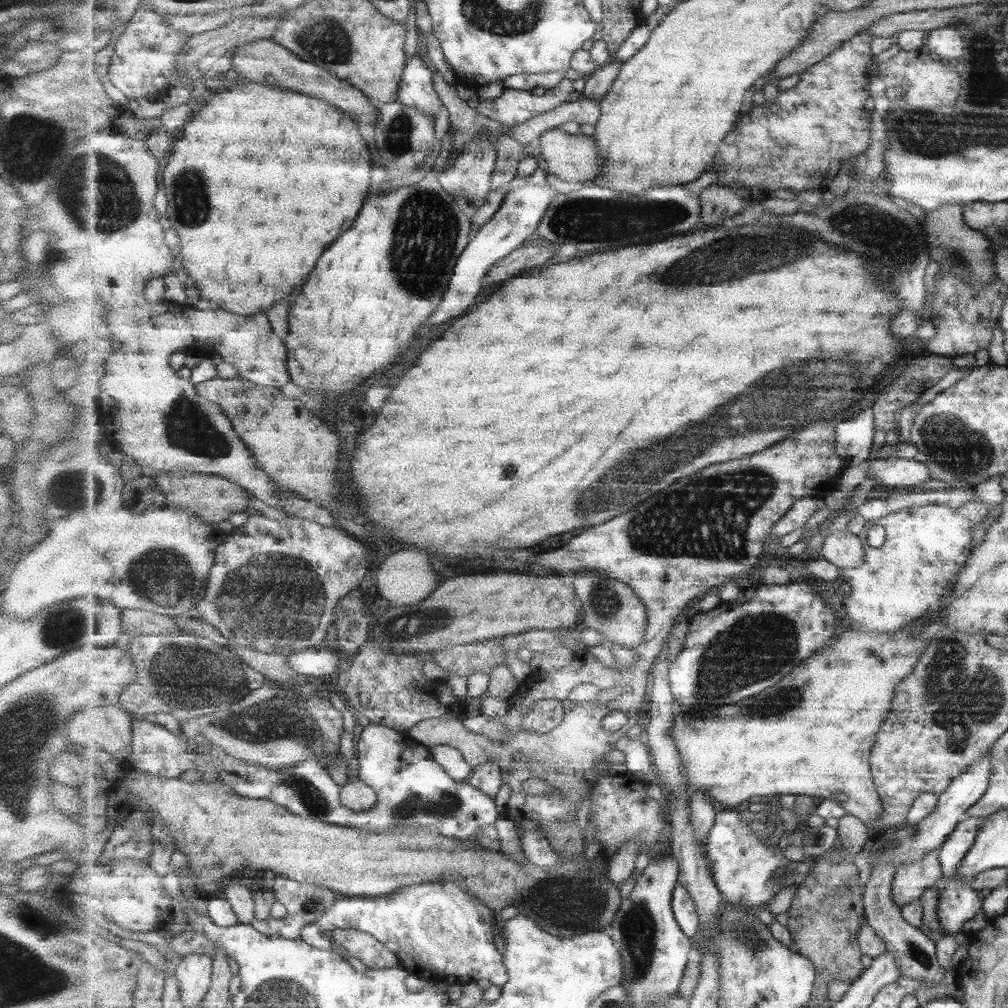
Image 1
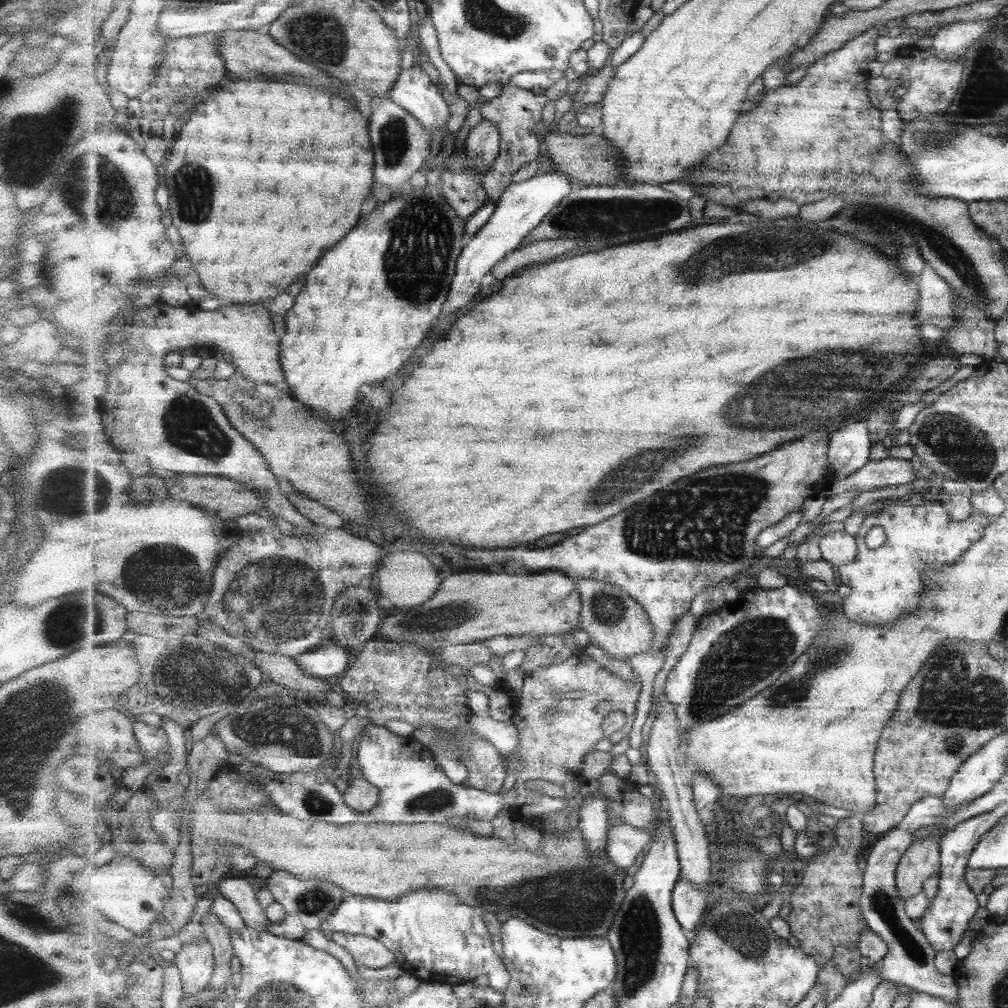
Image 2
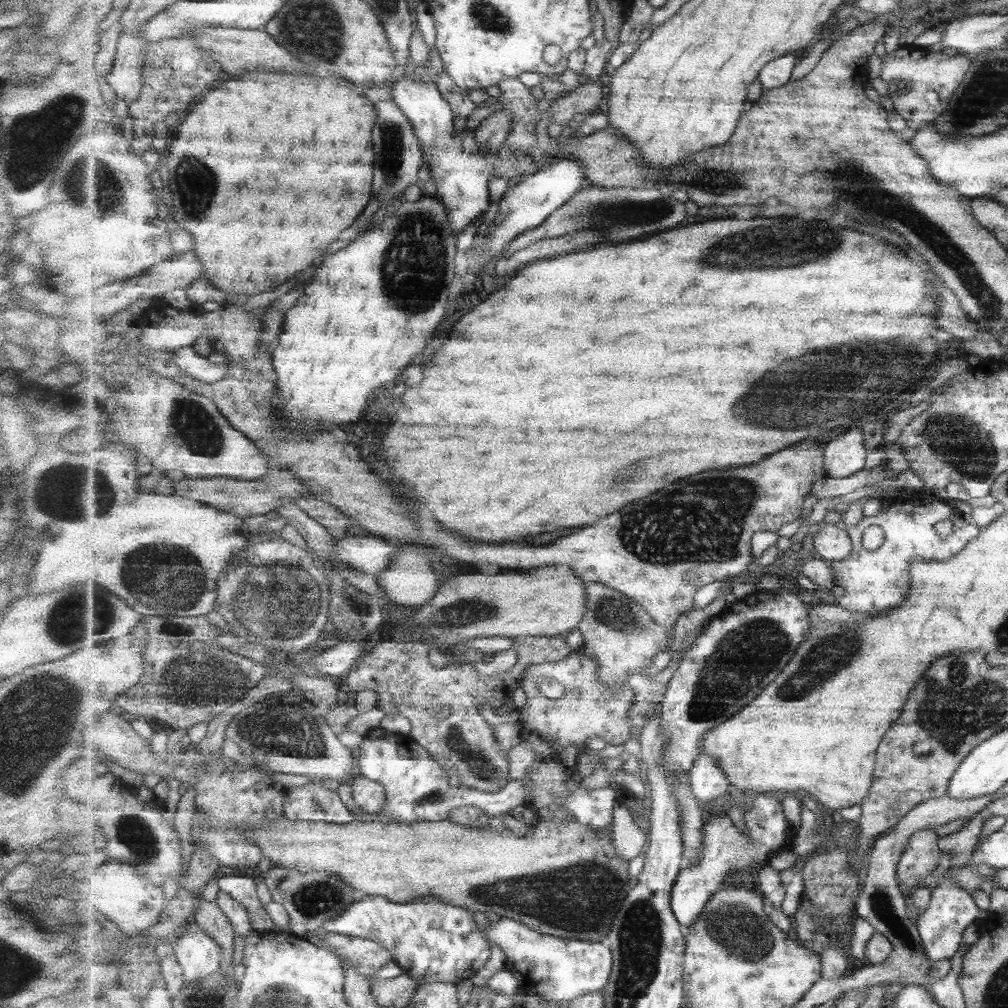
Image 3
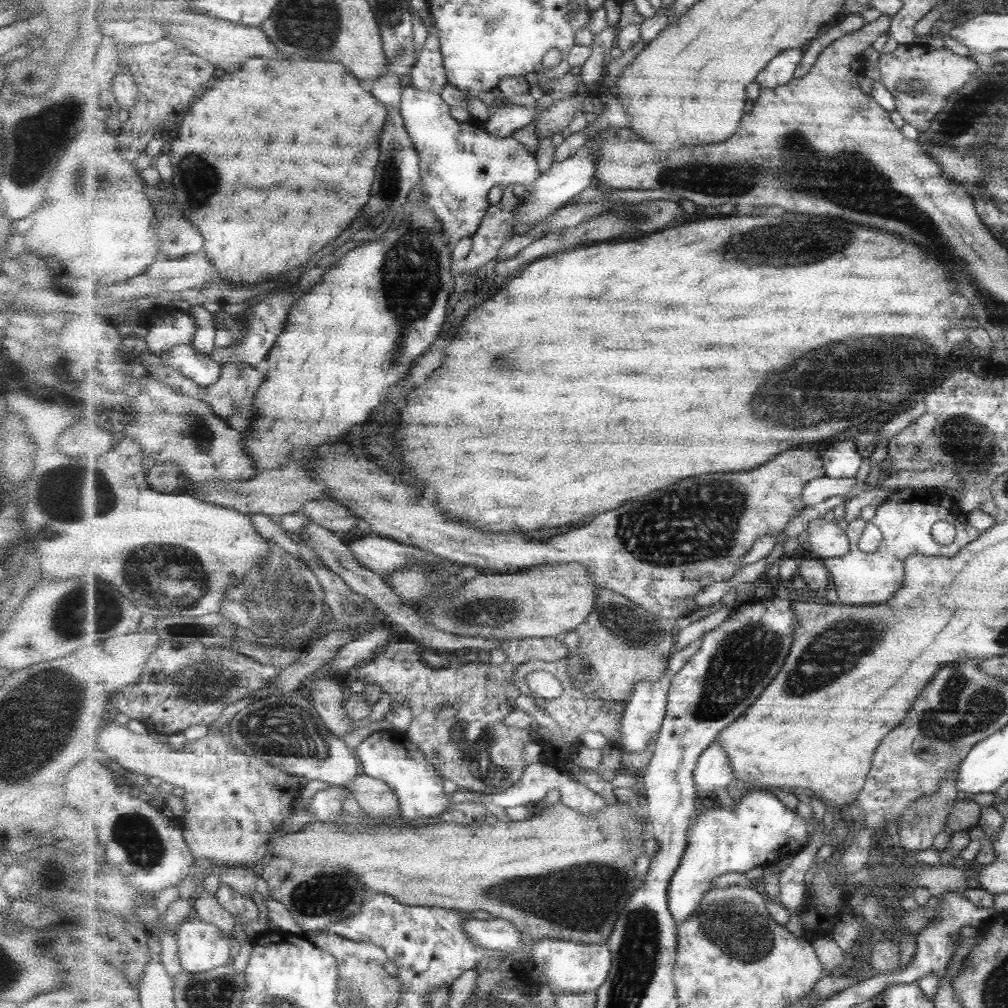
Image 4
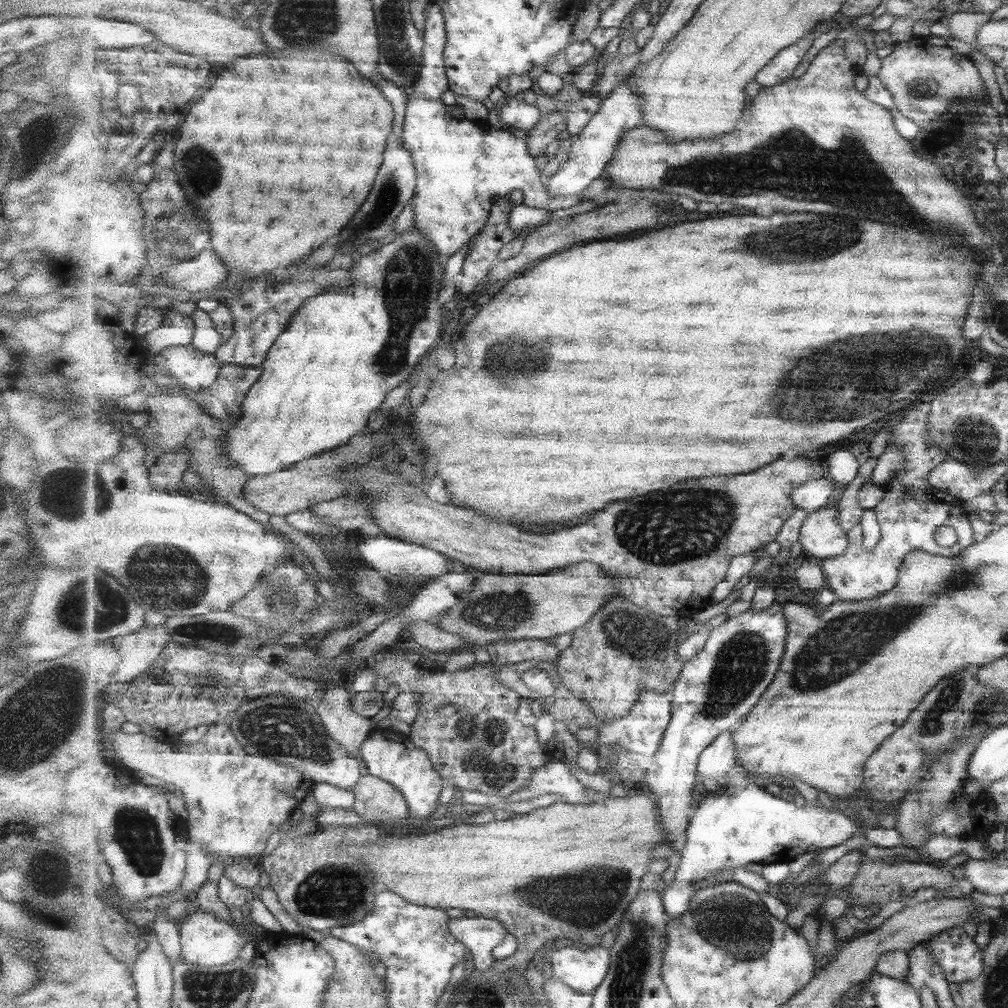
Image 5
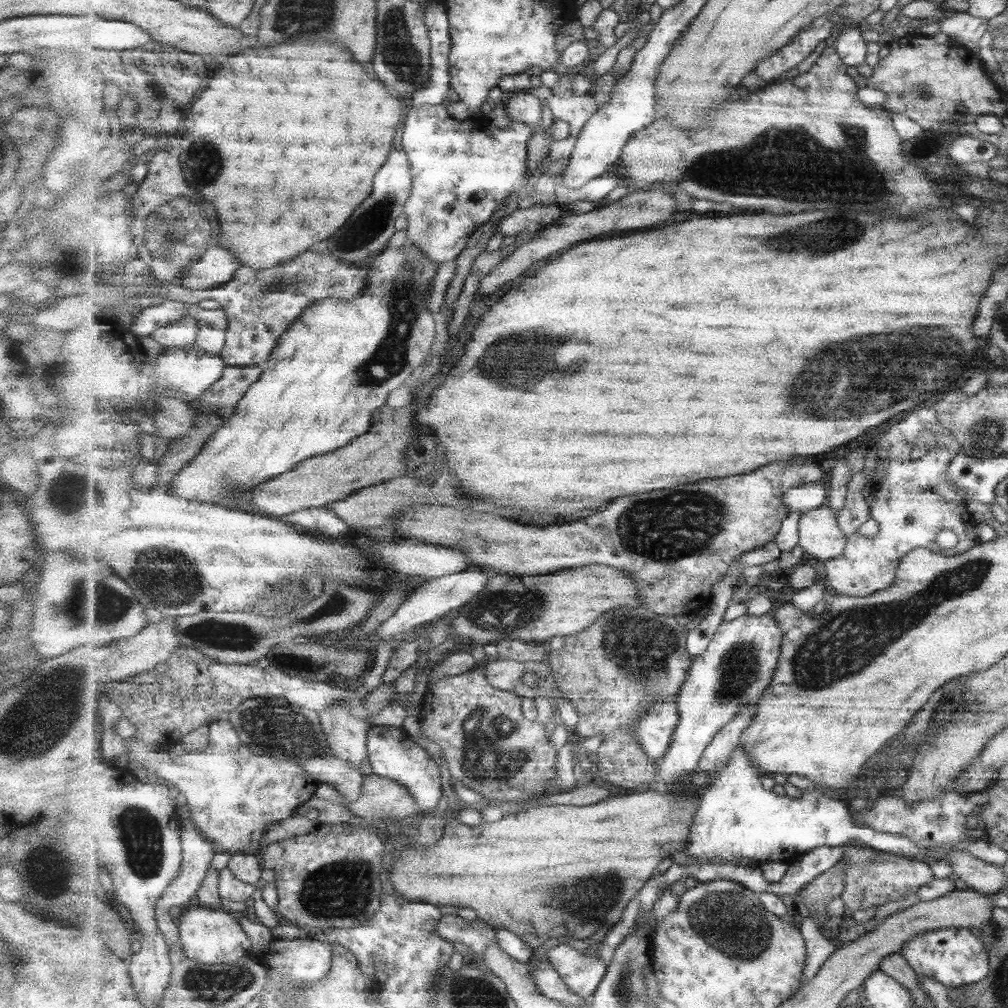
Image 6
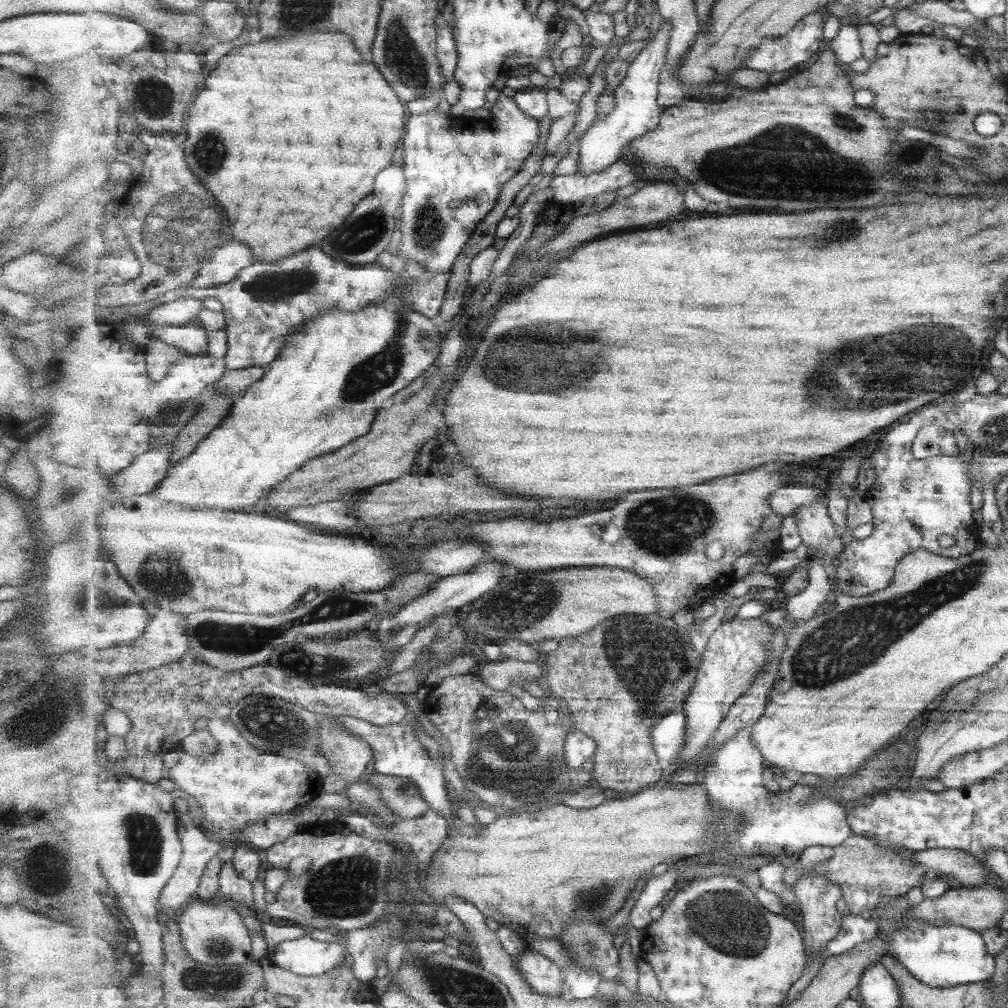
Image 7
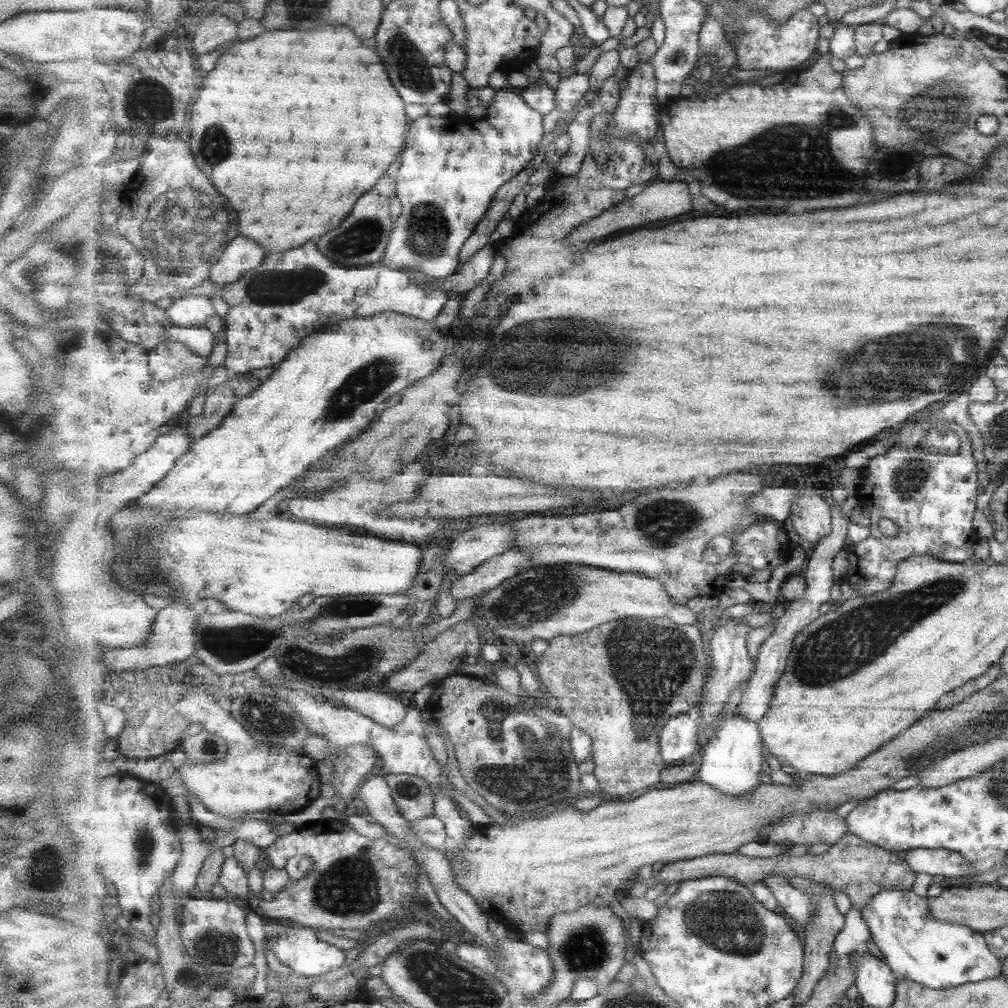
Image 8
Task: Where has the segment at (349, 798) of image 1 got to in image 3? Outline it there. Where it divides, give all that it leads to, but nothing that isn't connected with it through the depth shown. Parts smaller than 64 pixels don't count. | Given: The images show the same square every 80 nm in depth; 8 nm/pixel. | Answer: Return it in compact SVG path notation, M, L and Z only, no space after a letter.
M357 776L350 782L353 798L357 806L363 810L367 818L379 815L386 807L386 788L379 782Z

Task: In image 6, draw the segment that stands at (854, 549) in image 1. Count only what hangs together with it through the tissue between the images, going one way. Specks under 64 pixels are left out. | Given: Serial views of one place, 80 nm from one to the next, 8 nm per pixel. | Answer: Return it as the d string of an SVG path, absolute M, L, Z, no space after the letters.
M827 505L801 515L799 537L799 546L819 566L842 556L848 538L837 524L837 513Z

